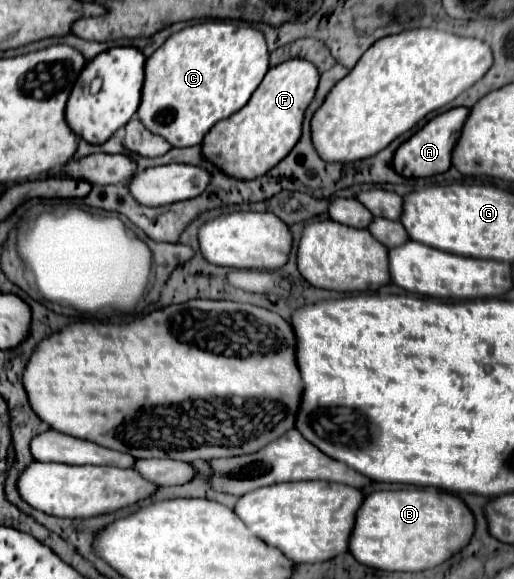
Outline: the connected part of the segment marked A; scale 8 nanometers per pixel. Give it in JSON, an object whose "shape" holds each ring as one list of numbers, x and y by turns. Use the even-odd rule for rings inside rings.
{"shape":[[456,107,450,109,434,119,430,119,420,131,416,131,408,141,404,141,396,153,394,153,394,169,398,175,404,177,430,177,436,173,444,173,450,169,450,157,452,157,452,149,456,145,456,139,462,131,462,125,468,117,468,109,464,107]]}

